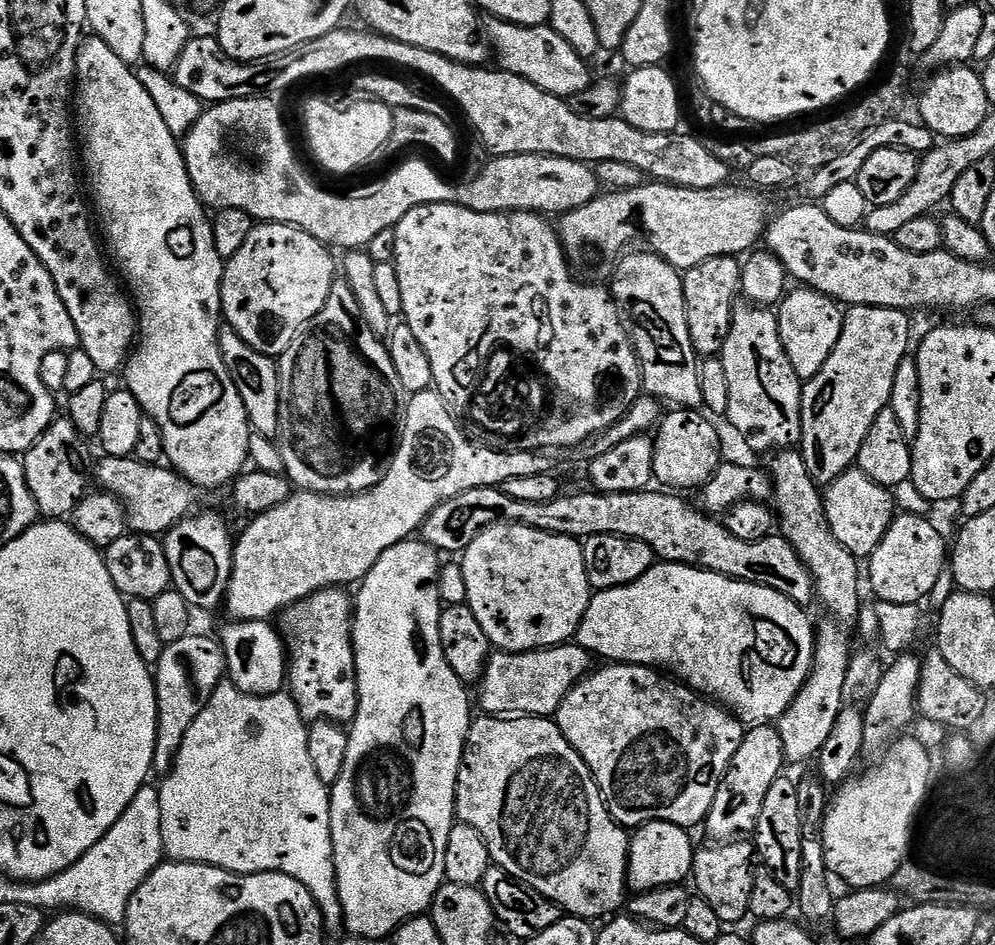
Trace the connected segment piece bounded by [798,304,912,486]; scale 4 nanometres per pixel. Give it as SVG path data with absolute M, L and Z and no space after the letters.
M857 304L844 312L842 334L838 338L838 346L826 358L826 366L818 370L814 379L803 385L800 394L800 443L798 451L806 462L806 470L810 478L818 486L827 486L843 472L853 467L858 458L858 450L862 450L862 442L866 442L866 434L870 426L874 426L874 418L888 407L890 394L894 390L894 374L898 374L898 366L909 355L908 339L912 336L912 324L908 321L909 313L903 308L883 308L882 306L866 306Z

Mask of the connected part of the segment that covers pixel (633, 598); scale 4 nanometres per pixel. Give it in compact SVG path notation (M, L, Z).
M656 562L650 570L646 570L646 574L642 574L642 578L638 578L634 582L630 582L626 586L618 586L617 588L601 588L593 595L590 606L586 606L586 614L582 618L582 622L578 626L576 635L574 637L575 643L579 644L581 648L585 648L589 654L593 657L599 658L601 661L611 662L613 664L637 664L643 668L654 668L661 673L667 674L669 677L675 678L681 684L687 684L689 688L694 692L699 692L701 696L713 701L719 702L727 711L731 712L741 724L745 726L768 726L773 722L779 721L780 715L790 706L790 702L794 702L794 698L798 694L798 690L802 690L802 686L806 682L806 678L810 674L812 669L812 655L816 649L816 632L814 631L814 624L808 621L808 616L803 607L793 602L790 598L786 598L782 594L778 594L778 590L770 590L766 586L758 586L757 584L751 584L750 582L742 582L741 580L732 580L729 576L723 576L717 572L708 572L705 568L692 568L688 564L669 564L667 562Z

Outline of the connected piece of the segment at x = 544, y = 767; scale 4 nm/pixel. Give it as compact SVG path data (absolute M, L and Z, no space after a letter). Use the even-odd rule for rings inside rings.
M481 717L473 719L458 770L457 821L478 832L495 867L506 870L508 876L539 896L553 900L567 915L592 922L595 916L608 918L619 913L626 897L630 836L608 813L584 759L570 746L555 719Z

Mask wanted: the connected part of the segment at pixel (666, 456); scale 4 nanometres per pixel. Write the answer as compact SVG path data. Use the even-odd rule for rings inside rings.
M672 410L669 412L672 413L669 416L667 413L659 421L652 440L655 483L668 490L703 489L710 477L719 470L722 463L720 432L711 424L713 421L703 411Z

